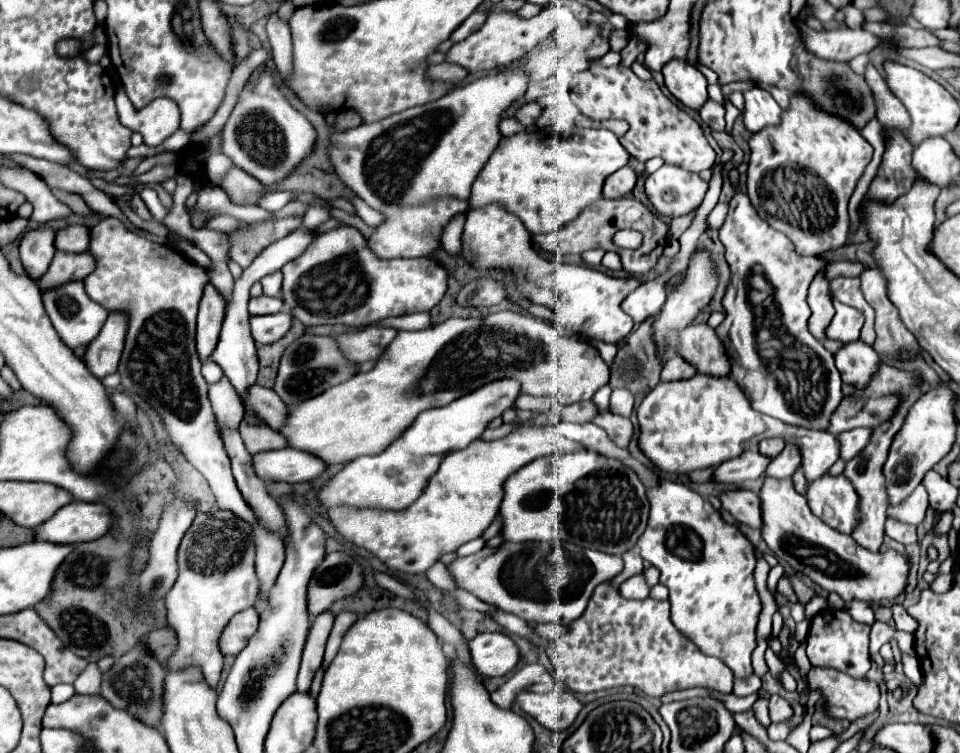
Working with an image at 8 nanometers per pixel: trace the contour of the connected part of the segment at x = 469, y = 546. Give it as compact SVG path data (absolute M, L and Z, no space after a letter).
M477 538L477 540L471 540L471 542L465 542L459 550L457 550L457 554L459 556L467 556L467 554L475 554L475 552L479 552L481 548L485 546L485 540L483 538Z

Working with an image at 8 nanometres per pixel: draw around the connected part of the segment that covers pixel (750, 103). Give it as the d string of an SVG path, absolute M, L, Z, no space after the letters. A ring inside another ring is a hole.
M749 88L743 96L743 124L751 134L767 126L777 126L781 122L781 108L775 104L775 100L771 100L771 96L767 96L767 92L761 88Z

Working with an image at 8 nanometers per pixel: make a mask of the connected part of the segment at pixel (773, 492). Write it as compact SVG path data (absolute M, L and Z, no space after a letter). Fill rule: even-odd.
M763 476L763 486L759 488L759 500L761 500L761 538L769 546L769 550L775 554L777 560L783 560L793 568L793 572L809 576L815 584L825 588L827 592L837 592L843 600L879 600L879 598L895 598L899 592L905 590L907 584L907 572L909 572L909 558L889 550L885 554L877 552L865 552L865 548L859 548L851 536L835 532L831 526L827 526L823 520L819 520L809 504L807 498L795 492L793 480L791 478L773 478L773 476Z

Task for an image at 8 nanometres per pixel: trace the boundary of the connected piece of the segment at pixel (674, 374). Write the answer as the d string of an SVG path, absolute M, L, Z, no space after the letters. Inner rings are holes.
M675 354L675 356L671 356L671 358L665 362L665 366L663 366L663 370L661 370L661 380L663 380L663 382L683 380L683 378L691 378L691 376L695 376L695 374L697 374L697 370L695 370L683 356Z

